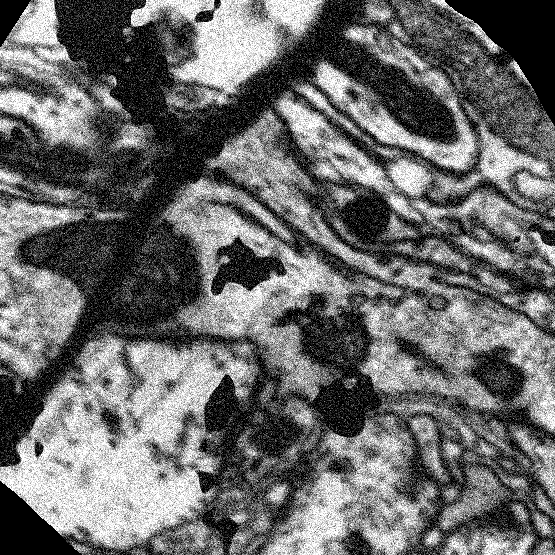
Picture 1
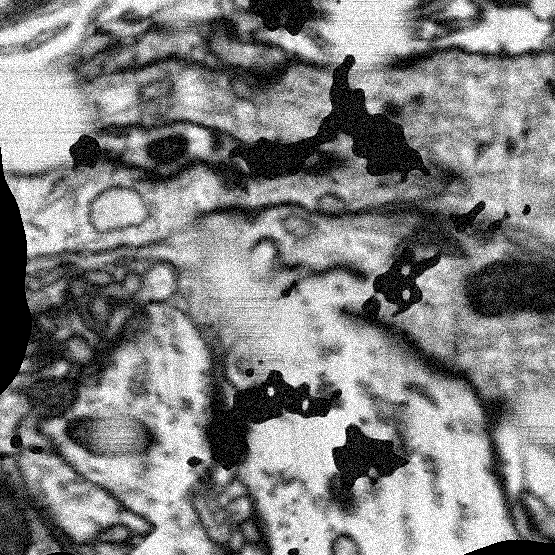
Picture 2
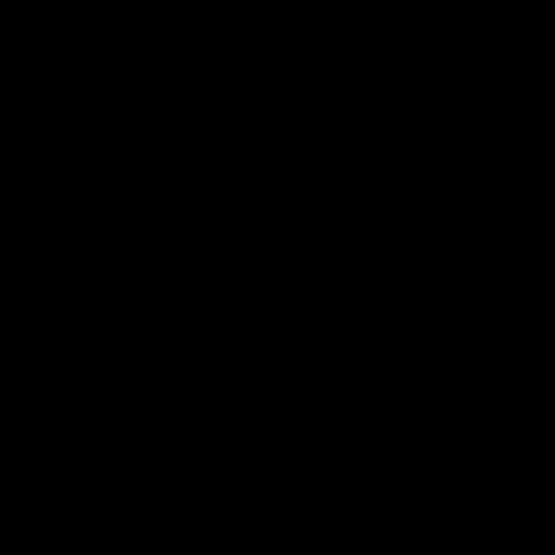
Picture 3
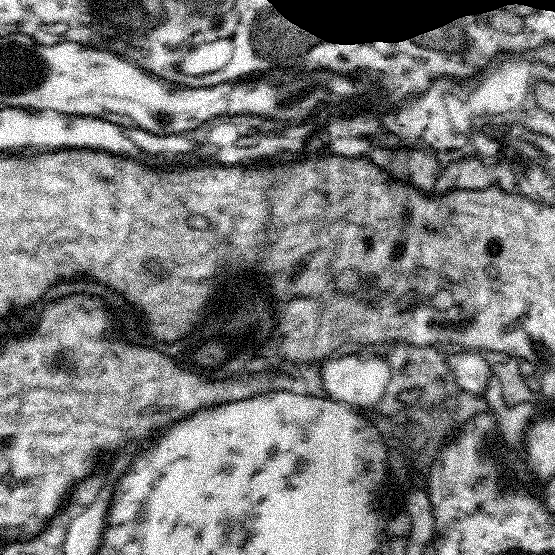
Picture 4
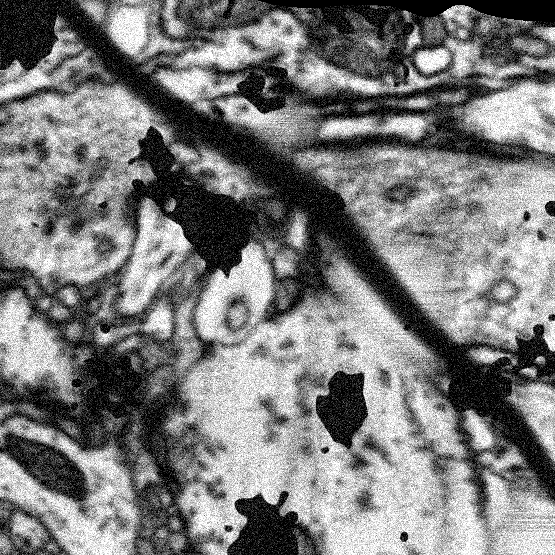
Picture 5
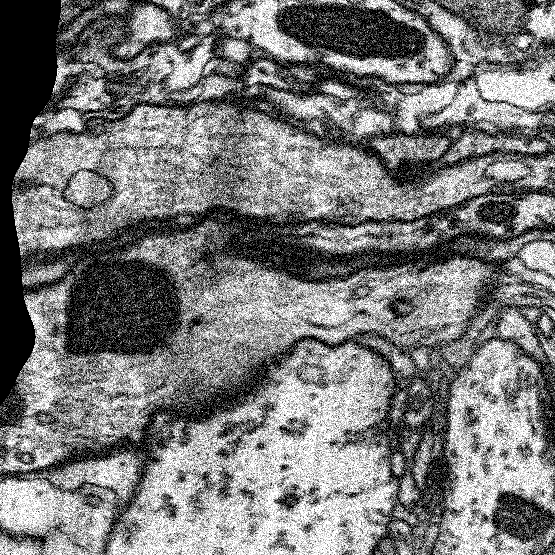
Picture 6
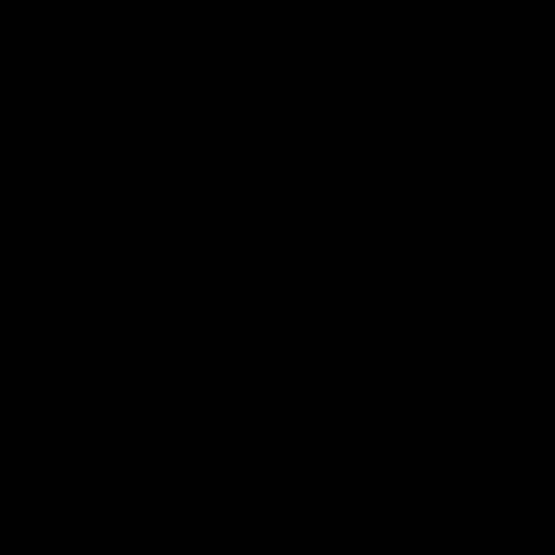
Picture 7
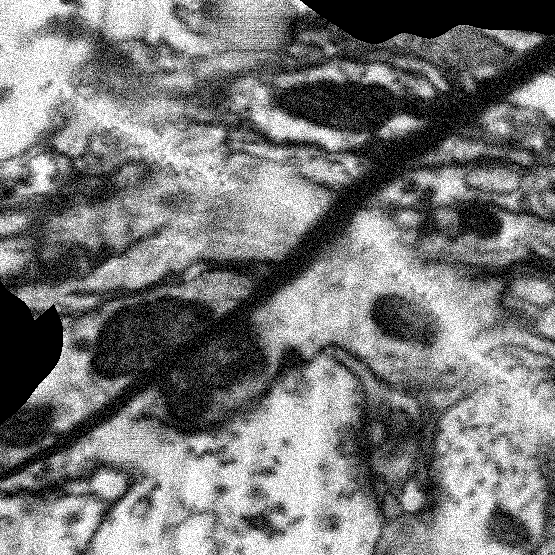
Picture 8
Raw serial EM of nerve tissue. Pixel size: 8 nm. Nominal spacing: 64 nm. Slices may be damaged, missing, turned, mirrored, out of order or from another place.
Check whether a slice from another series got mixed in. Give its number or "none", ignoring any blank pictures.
none

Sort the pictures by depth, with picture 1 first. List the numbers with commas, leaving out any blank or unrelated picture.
1, 8, 6, 2, 4, 5

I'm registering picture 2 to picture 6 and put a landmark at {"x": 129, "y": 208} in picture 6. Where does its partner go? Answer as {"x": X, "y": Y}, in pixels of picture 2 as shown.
{"x": 516, "y": 219}

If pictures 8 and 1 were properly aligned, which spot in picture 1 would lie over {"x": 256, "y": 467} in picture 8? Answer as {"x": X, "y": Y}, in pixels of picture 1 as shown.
{"x": 143, "y": 379}

